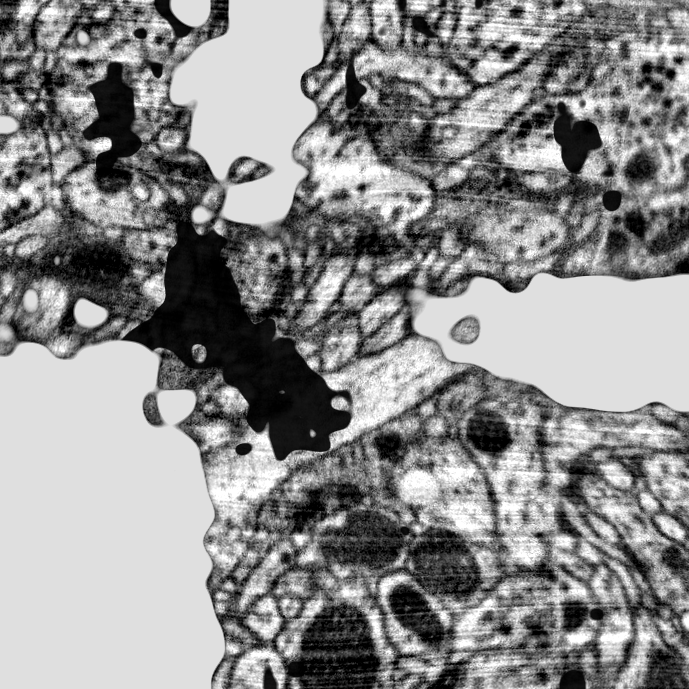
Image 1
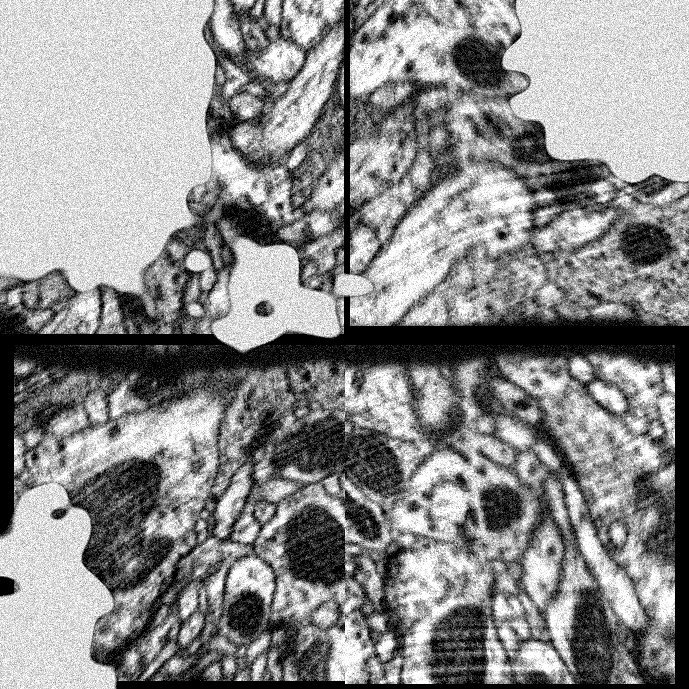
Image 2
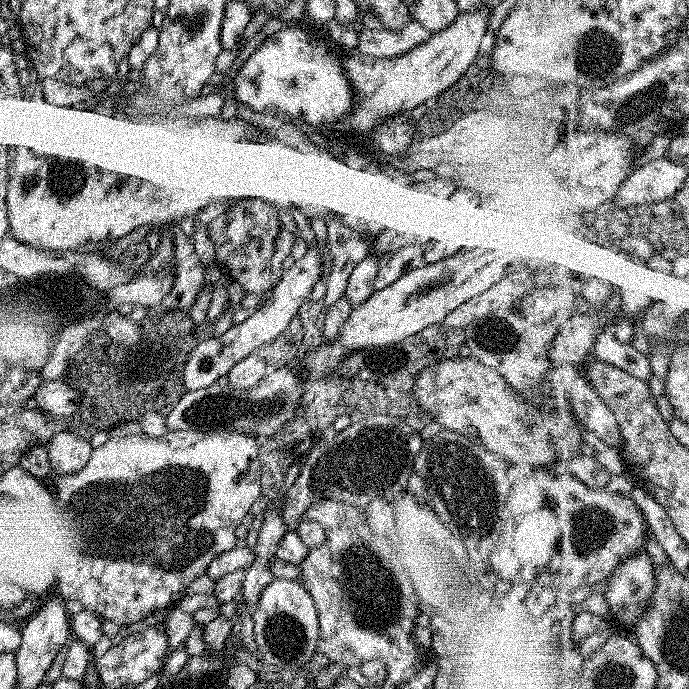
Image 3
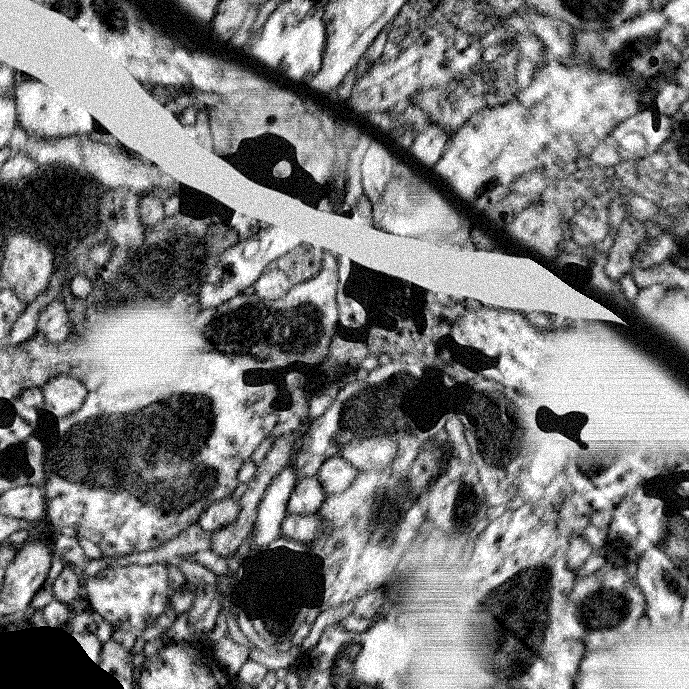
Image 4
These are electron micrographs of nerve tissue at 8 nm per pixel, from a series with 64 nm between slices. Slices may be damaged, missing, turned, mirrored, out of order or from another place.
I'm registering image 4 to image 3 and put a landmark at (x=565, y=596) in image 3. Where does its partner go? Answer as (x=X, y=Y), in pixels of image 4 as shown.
(x=564, y=519)

